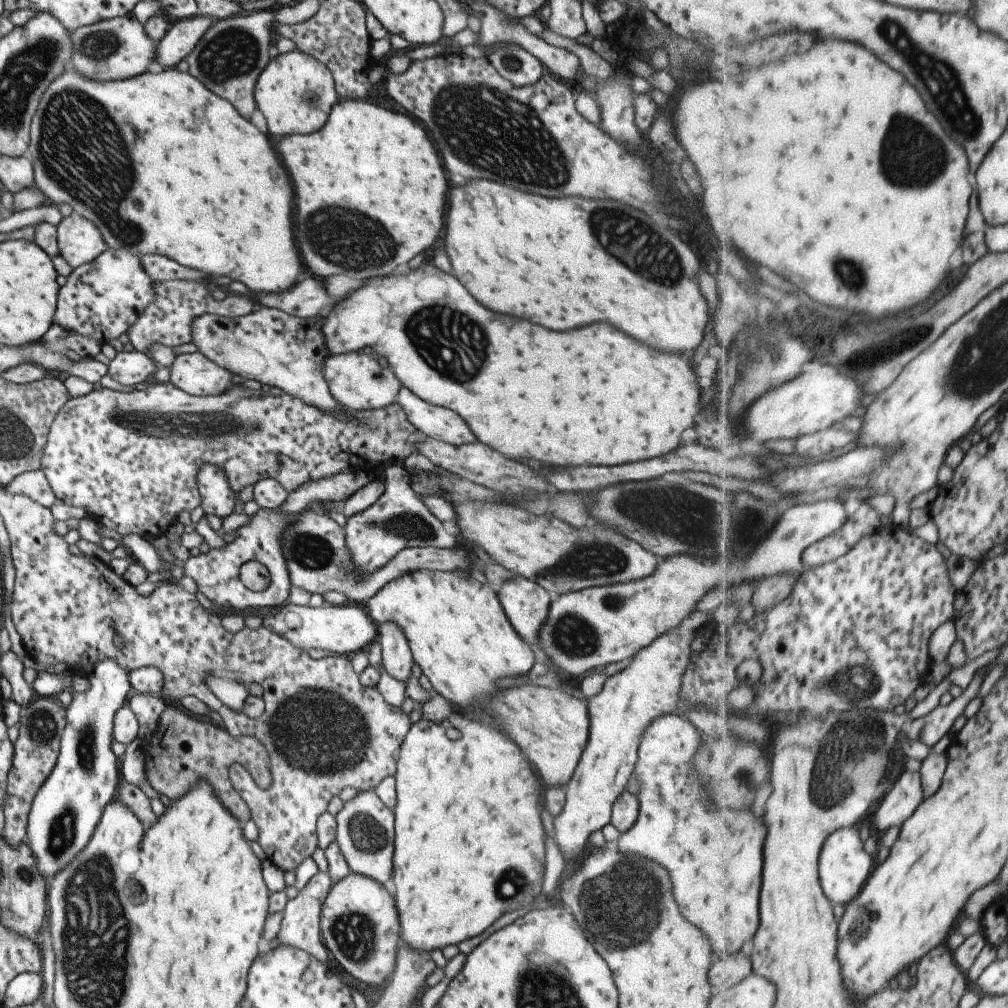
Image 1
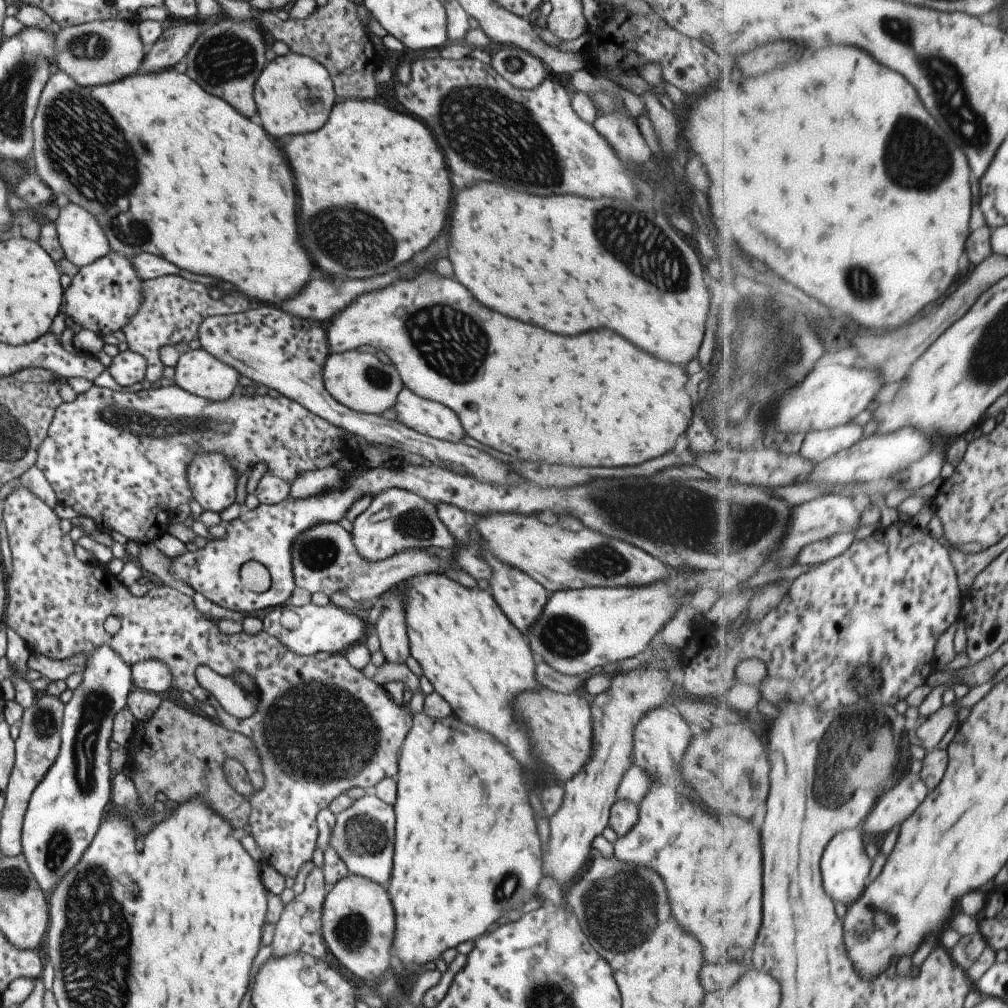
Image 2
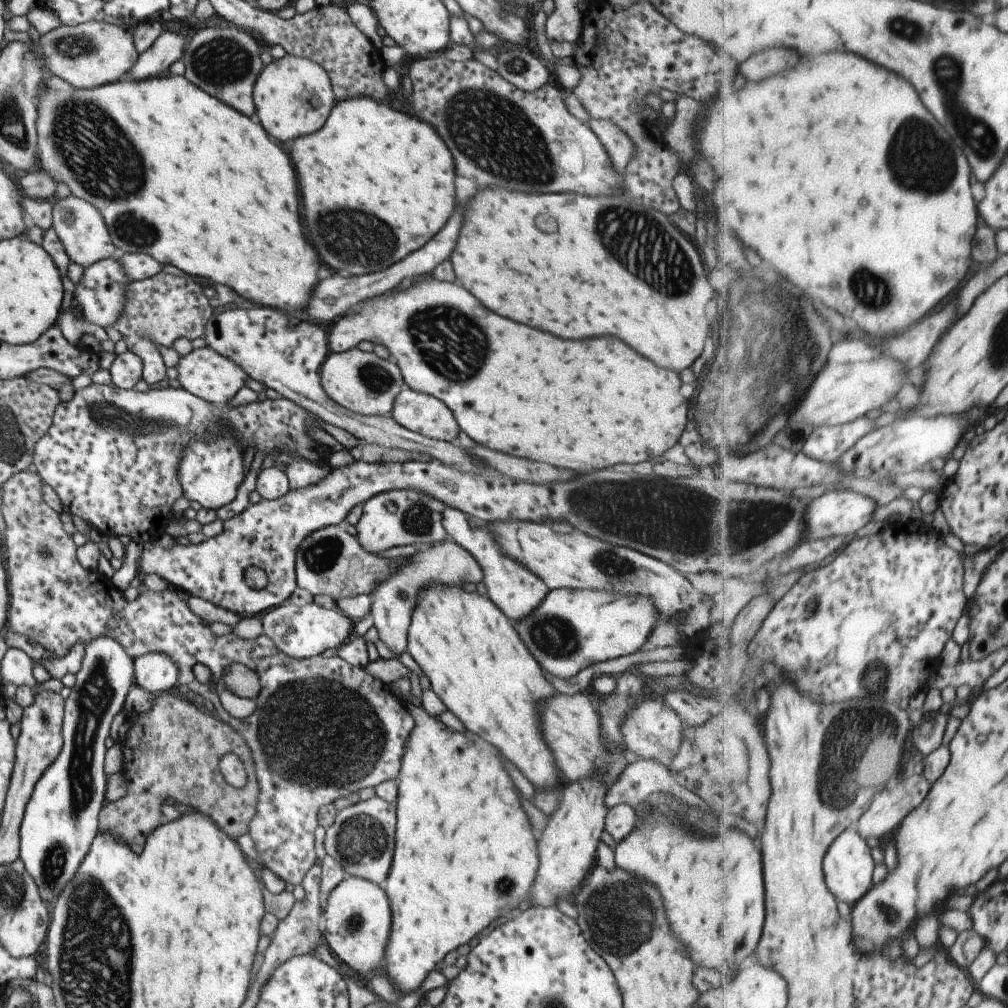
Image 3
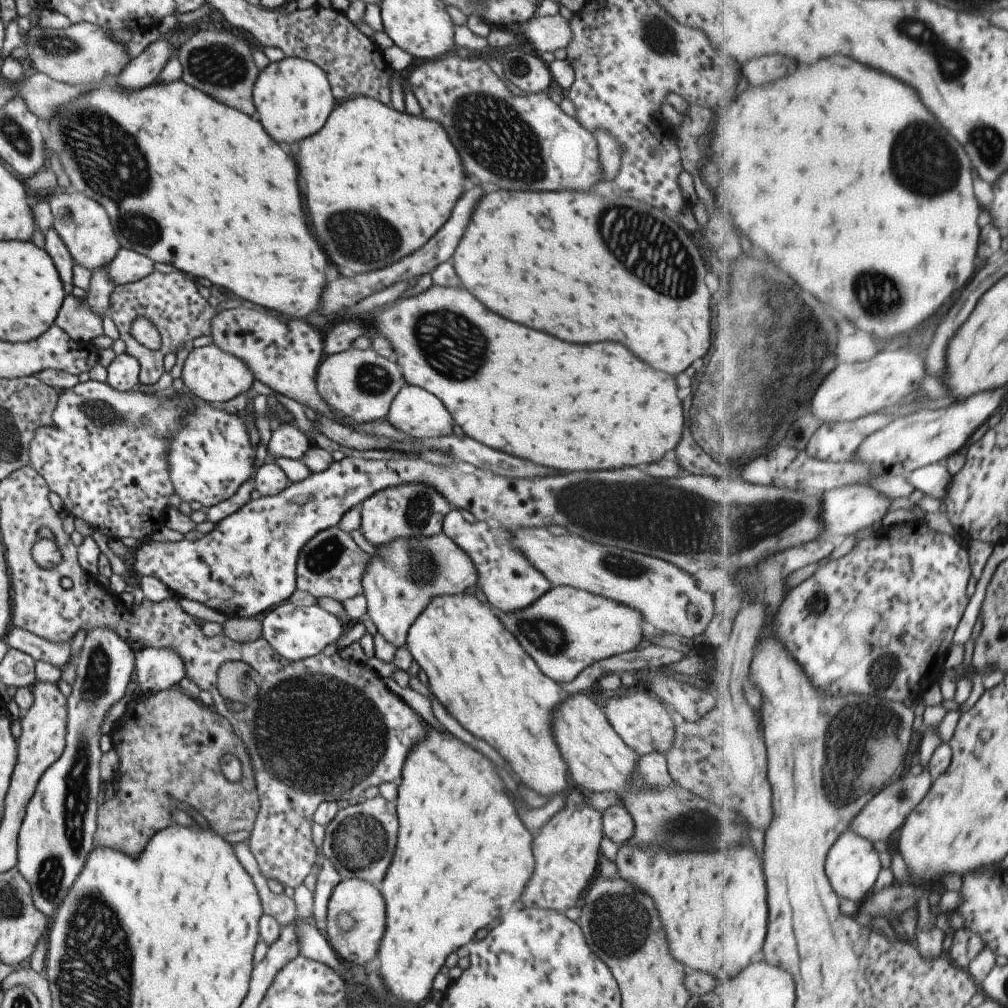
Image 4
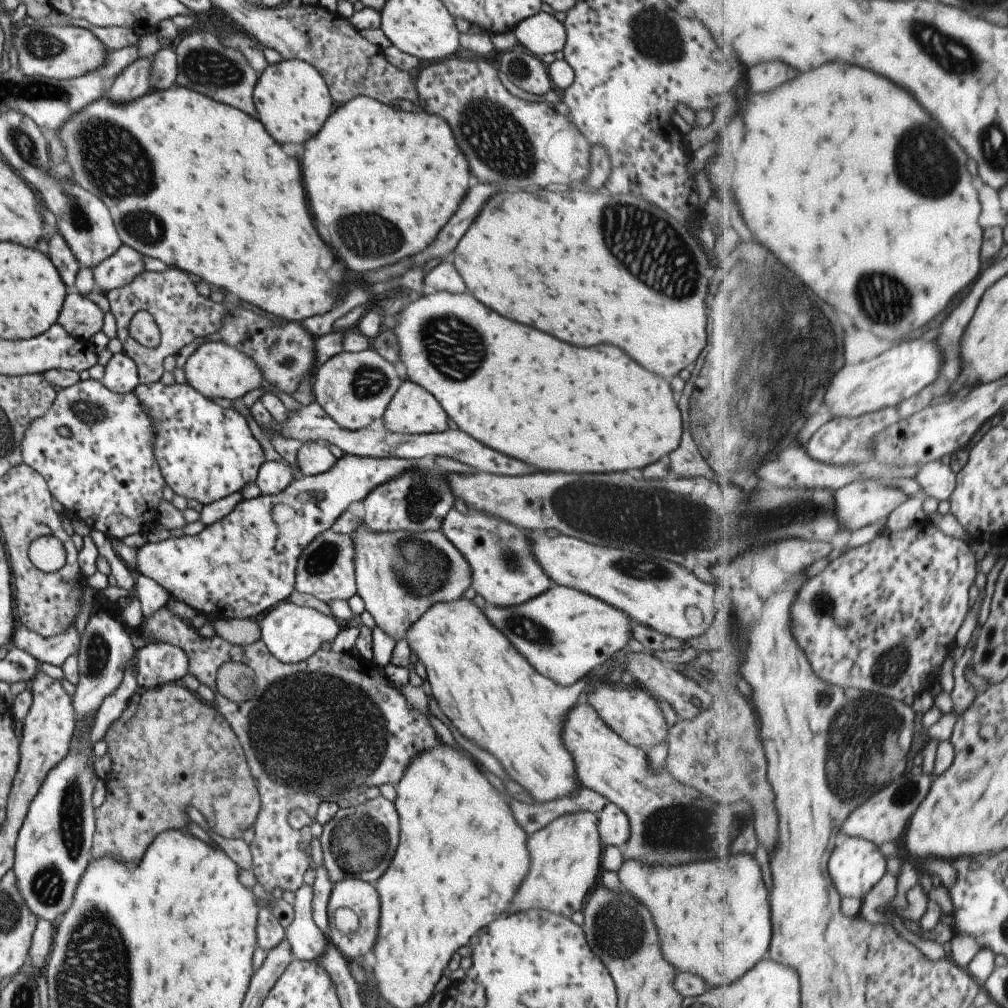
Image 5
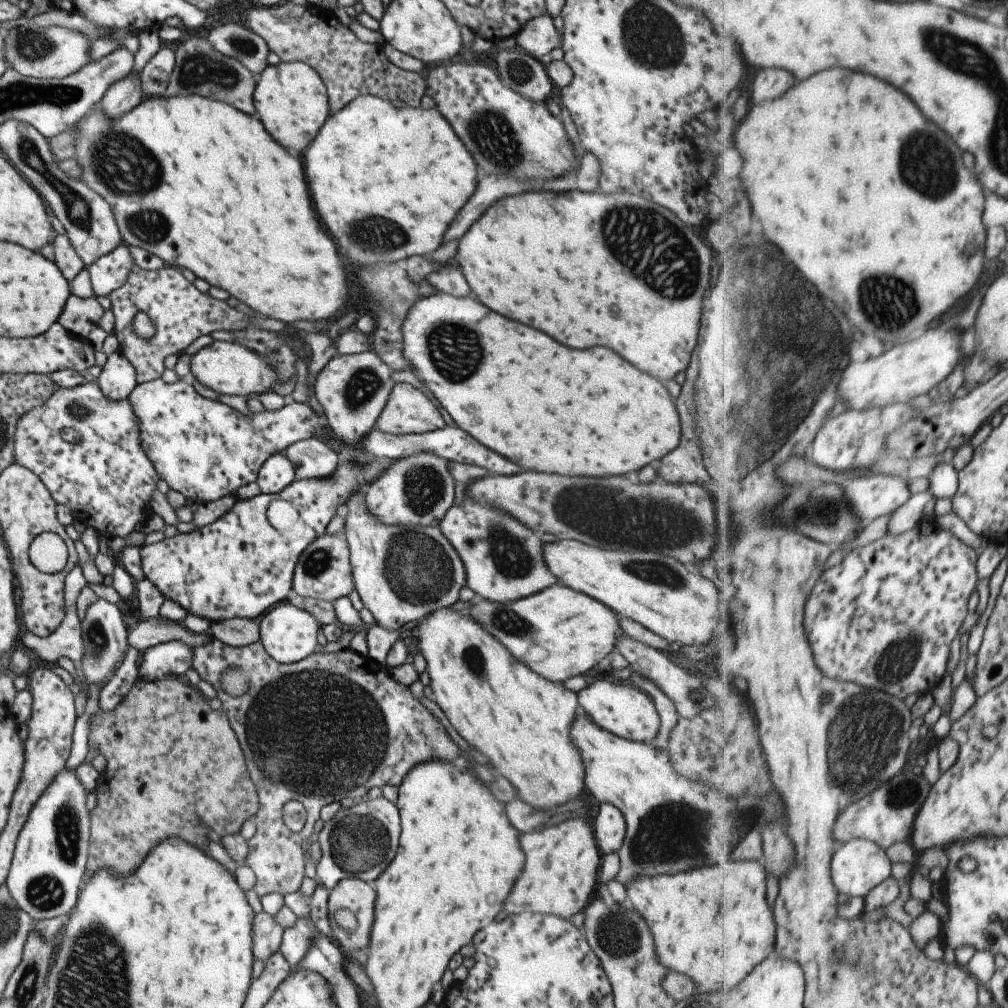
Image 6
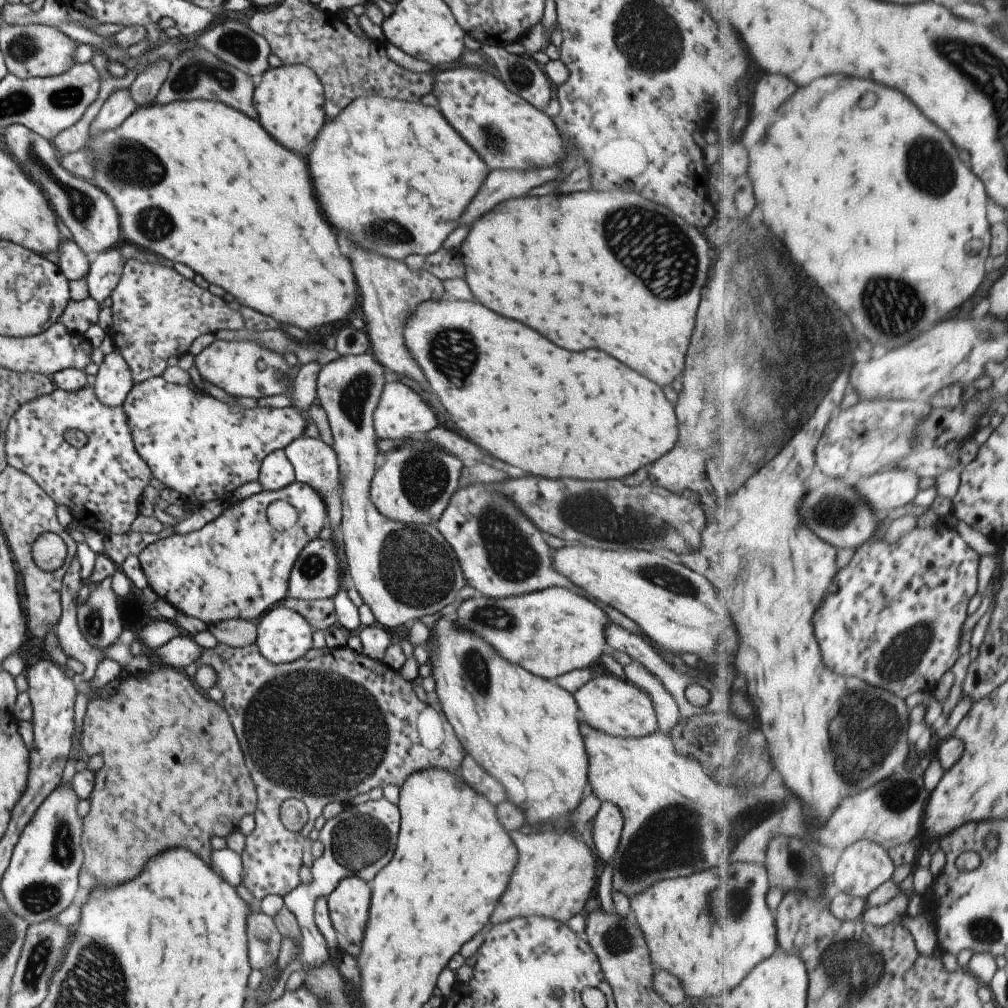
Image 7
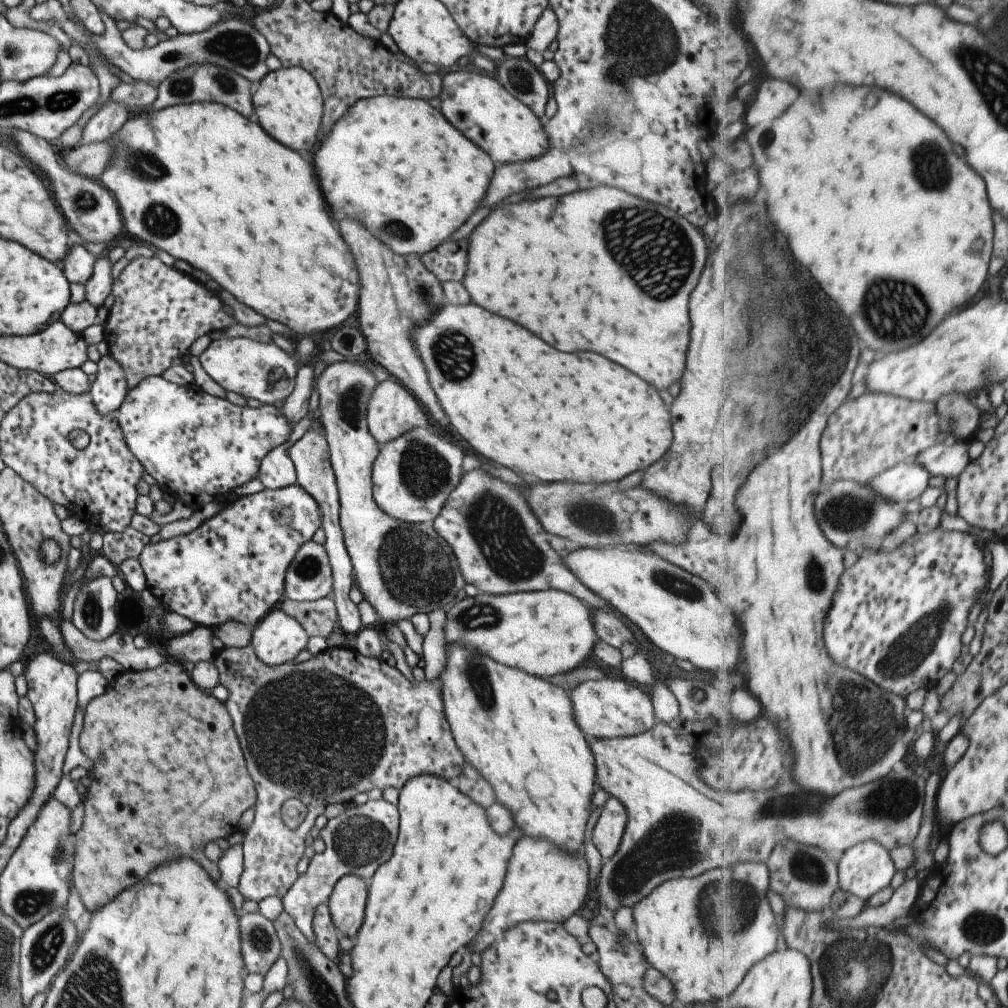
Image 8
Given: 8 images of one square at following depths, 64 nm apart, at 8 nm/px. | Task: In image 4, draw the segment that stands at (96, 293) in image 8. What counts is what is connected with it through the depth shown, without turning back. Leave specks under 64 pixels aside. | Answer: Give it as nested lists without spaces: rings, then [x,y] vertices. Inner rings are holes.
[[[122,247],[109,262],[105,272],[114,285],[126,285],[150,275],[155,271],[153,267],[154,262],[150,257]]]

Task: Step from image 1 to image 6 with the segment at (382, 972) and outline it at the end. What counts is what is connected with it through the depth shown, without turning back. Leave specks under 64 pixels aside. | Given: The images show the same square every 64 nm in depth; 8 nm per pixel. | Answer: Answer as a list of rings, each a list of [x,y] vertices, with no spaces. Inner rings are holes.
[[[355,877],[342,880],[329,892],[327,910],[330,912],[332,940],[340,949],[362,950],[368,946],[368,934],[372,928],[374,900],[376,900],[374,894],[372,884]],[[338,910],[350,910],[356,916],[358,926],[354,930],[342,930],[334,920],[334,914]]]

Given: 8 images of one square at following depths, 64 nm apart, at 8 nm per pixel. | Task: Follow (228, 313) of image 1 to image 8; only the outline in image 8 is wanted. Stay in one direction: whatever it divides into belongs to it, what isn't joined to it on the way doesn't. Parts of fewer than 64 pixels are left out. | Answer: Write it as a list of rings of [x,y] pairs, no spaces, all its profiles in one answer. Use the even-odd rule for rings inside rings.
[[[156,256],[134,258],[113,282],[111,293],[114,295],[114,305],[110,308],[104,324],[104,341],[109,345],[111,358],[123,371],[128,391],[150,376],[162,375],[170,368],[174,358],[182,359],[190,355],[190,346],[200,336],[216,335],[233,324],[238,324],[234,316],[224,311],[224,303],[219,294],[210,291],[192,276],[177,271],[174,266],[166,266]]]

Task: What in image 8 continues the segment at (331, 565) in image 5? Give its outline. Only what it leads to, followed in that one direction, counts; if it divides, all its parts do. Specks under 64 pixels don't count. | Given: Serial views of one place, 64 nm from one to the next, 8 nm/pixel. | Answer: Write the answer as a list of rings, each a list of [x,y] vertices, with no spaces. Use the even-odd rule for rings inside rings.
[[[308,541],[286,570],[284,598],[315,601],[332,596],[333,572],[324,544]]]

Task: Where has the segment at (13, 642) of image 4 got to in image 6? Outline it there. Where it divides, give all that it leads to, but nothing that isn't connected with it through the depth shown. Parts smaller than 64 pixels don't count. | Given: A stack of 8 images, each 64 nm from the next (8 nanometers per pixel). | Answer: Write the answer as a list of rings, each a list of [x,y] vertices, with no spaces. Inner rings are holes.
[[[75,565],[64,582],[63,622],[48,637],[38,637],[25,630],[21,642],[36,653],[46,665],[54,666],[61,657],[77,662],[86,658],[85,645],[81,641],[81,622],[77,614],[77,599],[81,590],[88,586],[80,566]]]

